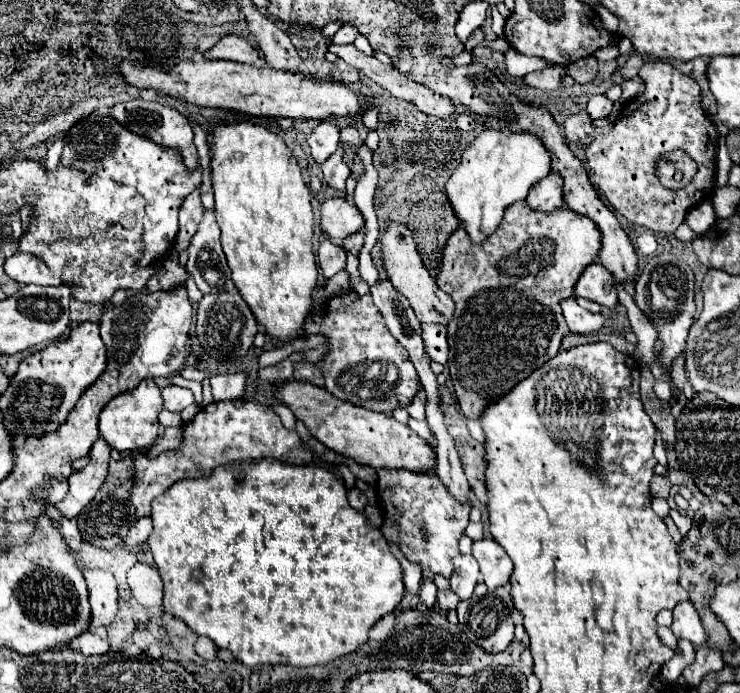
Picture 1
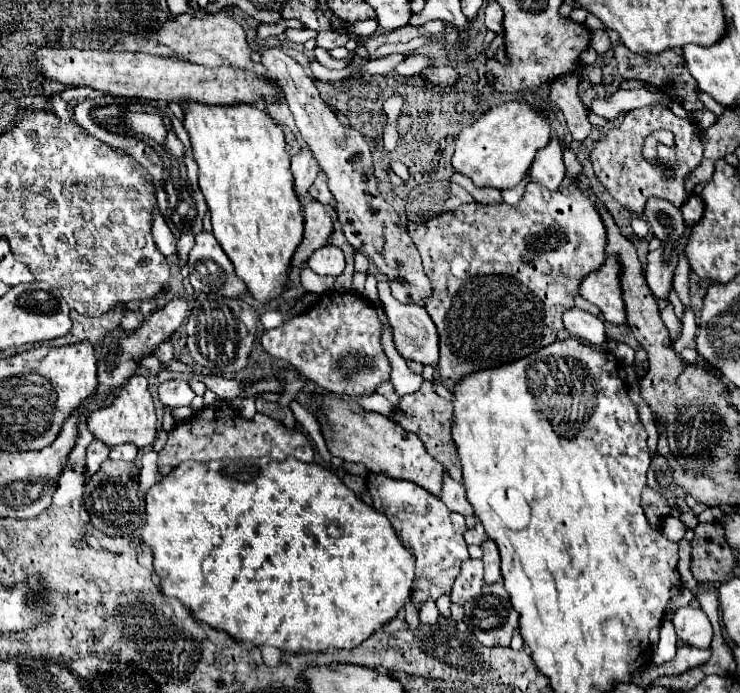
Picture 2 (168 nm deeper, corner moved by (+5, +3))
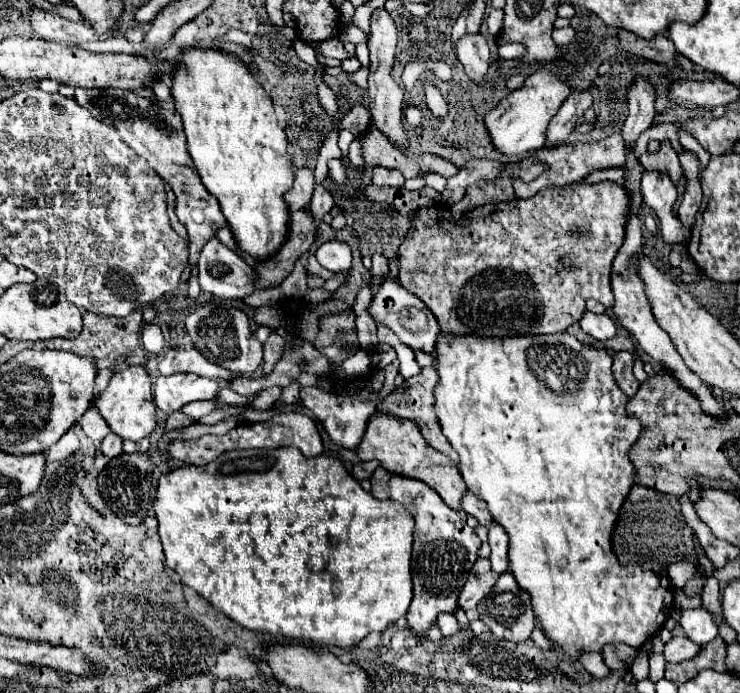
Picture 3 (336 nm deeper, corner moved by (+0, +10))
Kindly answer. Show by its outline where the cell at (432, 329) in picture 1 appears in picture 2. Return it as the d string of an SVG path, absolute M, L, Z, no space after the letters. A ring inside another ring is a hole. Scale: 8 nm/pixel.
M387 279L377 283L377 293L379 293L379 301L385 309L387 319L391 321L391 331L393 331L393 345L397 349L397 353L401 353L401 357L405 361L415 361L421 365L433 365L437 363L439 357L439 337L437 337L437 329L431 321L431 317L427 315L425 307L421 305L401 305L399 301L395 301L395 297L391 297L391 287L387 285Z

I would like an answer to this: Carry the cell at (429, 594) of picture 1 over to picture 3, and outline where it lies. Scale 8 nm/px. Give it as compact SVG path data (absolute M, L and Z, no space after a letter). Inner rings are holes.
M442 612L442 614L438 614L438 618L436 618L436 626L440 628L440 632L442 632L444 636L456 634L456 630L460 630L460 624L456 622L454 614L448 614L448 612Z

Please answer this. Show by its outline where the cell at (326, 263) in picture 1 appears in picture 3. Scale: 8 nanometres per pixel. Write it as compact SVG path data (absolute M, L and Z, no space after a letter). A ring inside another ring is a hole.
M324 242L318 250L316 250L316 260L332 272L346 272L352 264L352 252L350 246L346 242Z

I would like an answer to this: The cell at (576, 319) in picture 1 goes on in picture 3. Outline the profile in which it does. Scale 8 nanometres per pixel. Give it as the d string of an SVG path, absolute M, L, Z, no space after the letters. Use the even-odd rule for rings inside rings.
M586 310L578 324L586 334L590 334L598 340L608 340L608 338L616 336L616 324L608 314L594 314L594 312Z

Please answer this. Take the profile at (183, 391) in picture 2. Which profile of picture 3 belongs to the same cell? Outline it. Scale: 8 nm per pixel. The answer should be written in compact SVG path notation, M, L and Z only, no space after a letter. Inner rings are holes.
M196 374L158 376L154 384L154 404L164 414L180 410L192 400L218 400L218 384Z

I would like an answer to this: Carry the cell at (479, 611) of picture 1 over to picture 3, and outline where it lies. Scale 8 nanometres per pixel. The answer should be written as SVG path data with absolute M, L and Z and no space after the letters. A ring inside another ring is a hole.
M504 572L496 586L492 588L492 592L478 602L478 612L480 612L480 620L492 630L492 634L498 638L498 640L510 640L510 642L524 642L528 640L532 628L534 628L534 612L532 612L532 606L530 606L530 596L520 590L520 586L516 584L514 576L510 572Z

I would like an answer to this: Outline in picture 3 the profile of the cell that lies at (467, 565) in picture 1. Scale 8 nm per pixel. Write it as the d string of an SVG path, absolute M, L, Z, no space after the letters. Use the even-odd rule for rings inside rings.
M478 558L474 562L472 570L468 572L466 584L460 590L458 606L462 610L474 608L492 590L494 582L496 582L496 574L492 574L492 570L490 570L490 560L488 558Z

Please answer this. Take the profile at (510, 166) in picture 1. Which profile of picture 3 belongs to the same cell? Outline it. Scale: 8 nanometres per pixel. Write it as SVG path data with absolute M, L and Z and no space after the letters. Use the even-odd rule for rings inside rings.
M538 70L532 76L526 78L526 84L512 90L508 96L504 96L496 108L492 108L484 116L486 132L492 140L492 146L496 152L504 156L516 156L526 154L530 150L538 150L544 146L546 128L548 122L558 114L562 102L568 98L570 90L566 82L562 82L558 76L550 74L548 70Z

